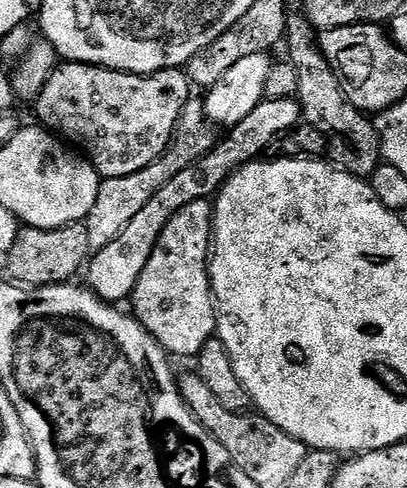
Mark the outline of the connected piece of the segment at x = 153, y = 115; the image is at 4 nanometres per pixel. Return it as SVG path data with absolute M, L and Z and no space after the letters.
M65 61L58 64L47 79L41 93L35 98L36 120L51 134L64 139L70 146L78 145L87 160L102 178L135 175L155 163L170 145L178 132L177 124L185 113L189 101L191 82L184 68L161 69L157 73L124 73L118 69L104 69L102 65L84 65L82 61Z

